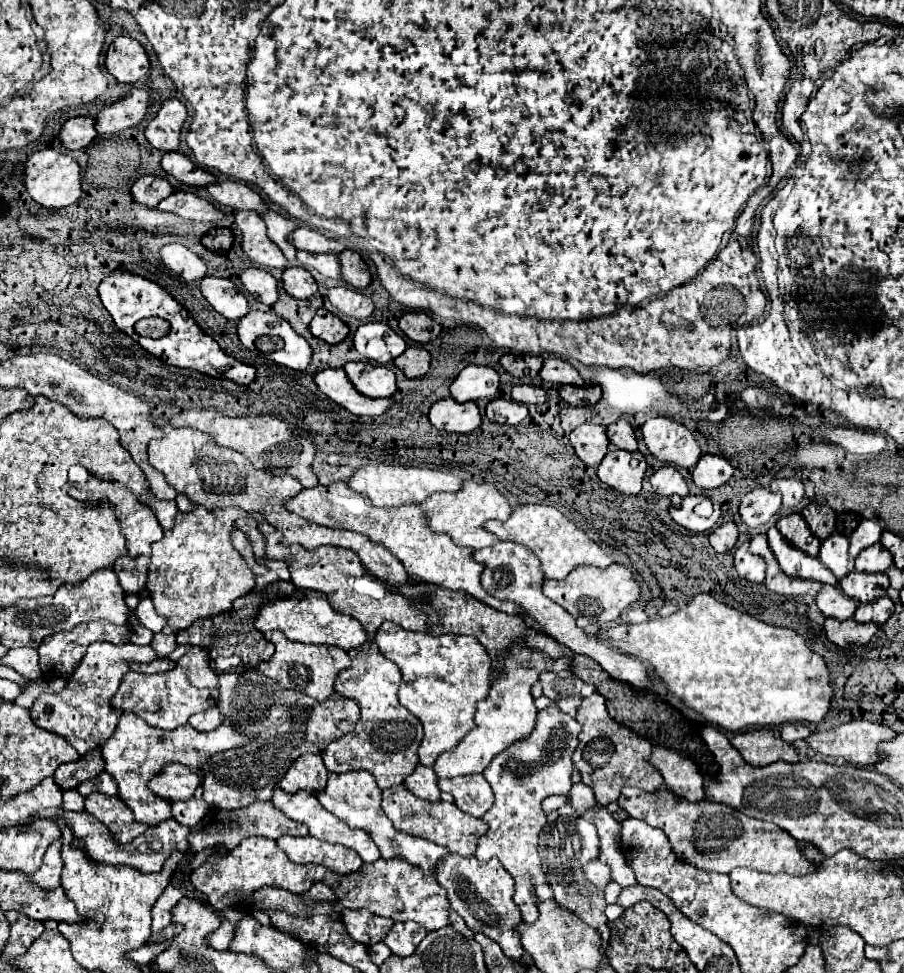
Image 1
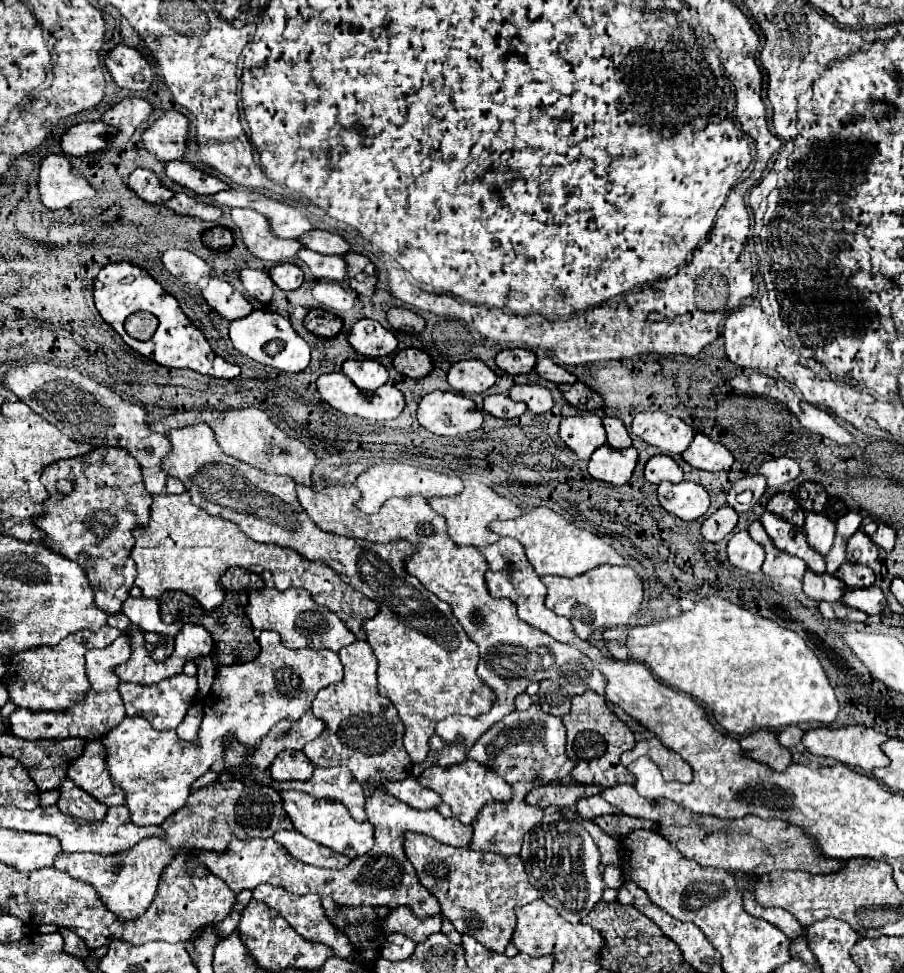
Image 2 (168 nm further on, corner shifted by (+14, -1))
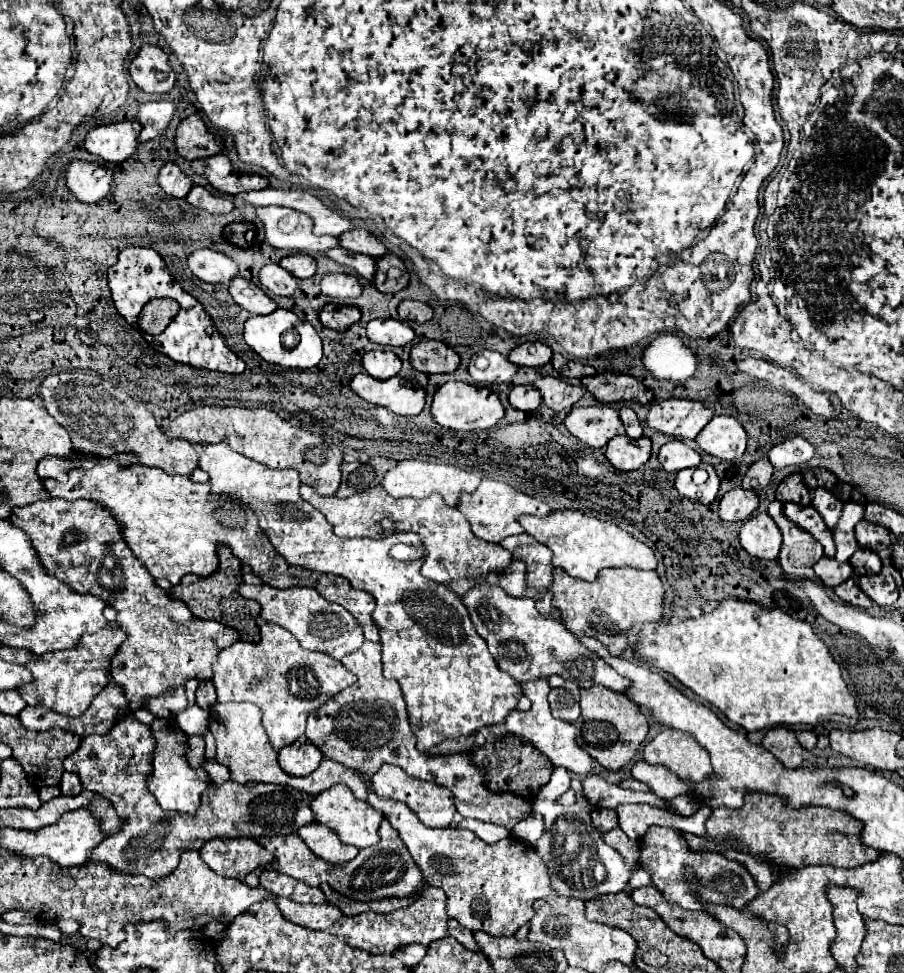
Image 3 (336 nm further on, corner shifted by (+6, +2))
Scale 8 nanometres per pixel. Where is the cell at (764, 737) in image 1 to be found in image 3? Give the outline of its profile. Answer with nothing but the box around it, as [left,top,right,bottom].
[762,727,802,767]

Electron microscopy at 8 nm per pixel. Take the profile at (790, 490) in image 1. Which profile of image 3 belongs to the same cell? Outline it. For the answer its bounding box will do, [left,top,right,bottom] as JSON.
[768,437,814,467]

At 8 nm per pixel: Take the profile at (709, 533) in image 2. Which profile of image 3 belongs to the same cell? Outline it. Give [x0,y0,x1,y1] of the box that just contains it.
[720,487,758,521]

